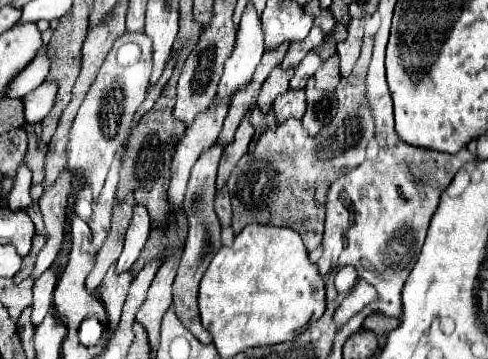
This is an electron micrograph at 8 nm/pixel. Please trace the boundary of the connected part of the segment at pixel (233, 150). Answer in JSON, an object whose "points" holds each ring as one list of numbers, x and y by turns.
{"points":[[248,115,242,119,238,131,236,131,236,137,234,141,224,149,222,153,222,161,220,161,220,167,218,167,218,183,216,183,216,189,222,189,234,169,234,165,238,163,238,159,248,151,248,145,250,145,250,139,254,135,254,127,252,123,248,121]]}

